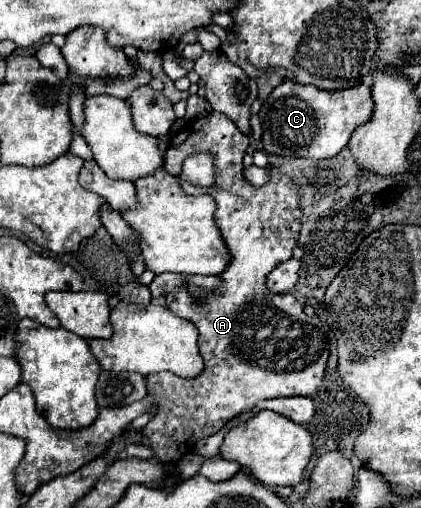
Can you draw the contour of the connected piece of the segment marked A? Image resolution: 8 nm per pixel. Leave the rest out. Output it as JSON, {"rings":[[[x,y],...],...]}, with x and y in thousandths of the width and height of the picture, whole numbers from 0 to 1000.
{"rings":[[[501,222],[492,230],[444,238],[439,250],[406,270],[401,293],[387,313],[387,329],[406,344],[425,344],[439,309],[473,297],[506,305],[508,368],[482,370],[439,356],[430,360],[430,368],[444,382],[473,386],[496,380],[511,392],[515,400],[511,443],[530,463],[530,474],[549,502],[544,522],[520,541],[525,549],[520,569],[506,569],[487,585],[458,585],[449,569],[420,569],[392,581],[401,612],[430,628],[449,628],[473,648],[473,687],[487,711],[482,734],[463,746],[430,746],[411,734],[363,734],[349,742],[354,778],[368,781],[373,789],[373,817],[363,829],[344,837],[335,852],[349,860],[368,900],[392,915],[420,915],[439,892],[463,884],[458,876],[468,868],[511,856],[539,829],[596,805],[610,789],[648,785],[648,781],[701,781],[701,778],[734,781],[758,770],[767,750],[772,715],[781,703],[781,667],[777,656],[762,648],[762,632],[748,620],[729,624],[720,616],[720,600],[696,581],[653,581],[639,577],[639,569],[629,569],[634,537],[653,530],[663,518],[682,514],[705,478],[701,459],[691,455],[691,439],[705,435],[701,423],[710,415],[715,380],[705,364],[667,337],[639,337],[639,356],[625,368],[601,368],[577,348],[577,309],[587,289],[591,289],[591,270],[577,266],[563,254],[563,246],[544,238],[544,230],[525,222]]]}

